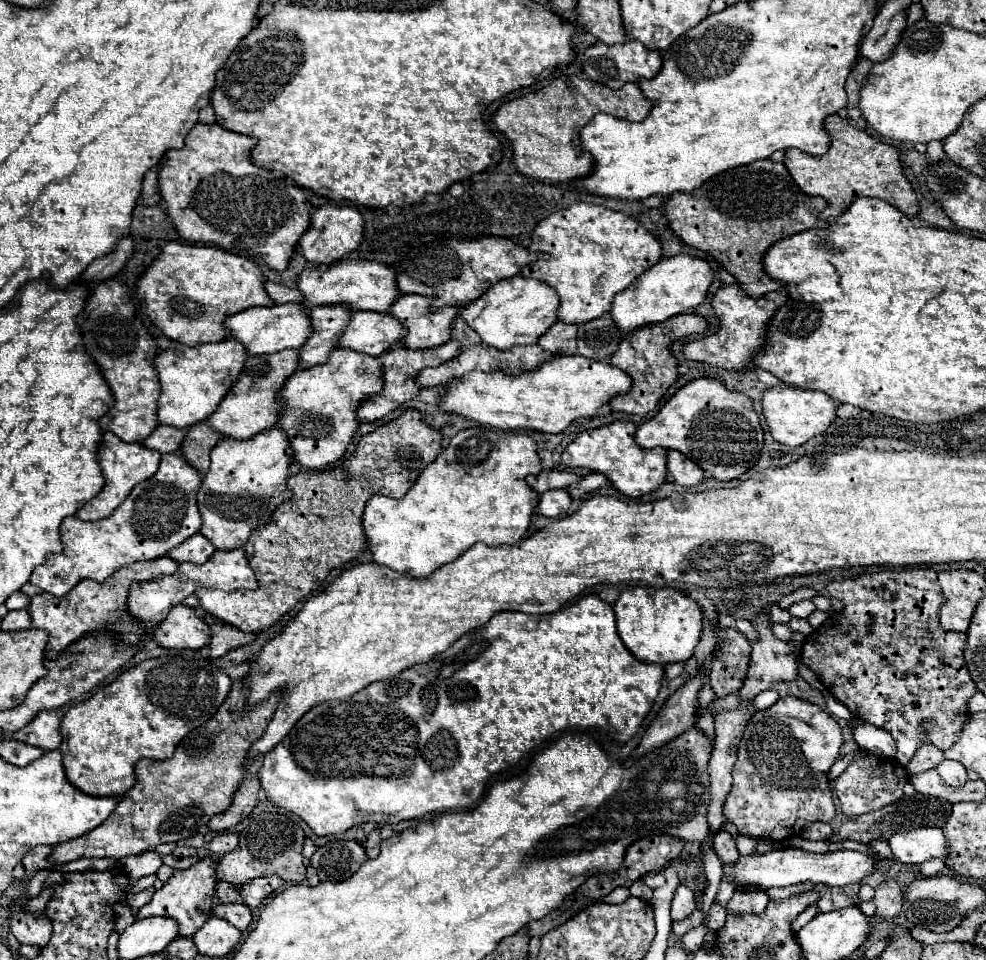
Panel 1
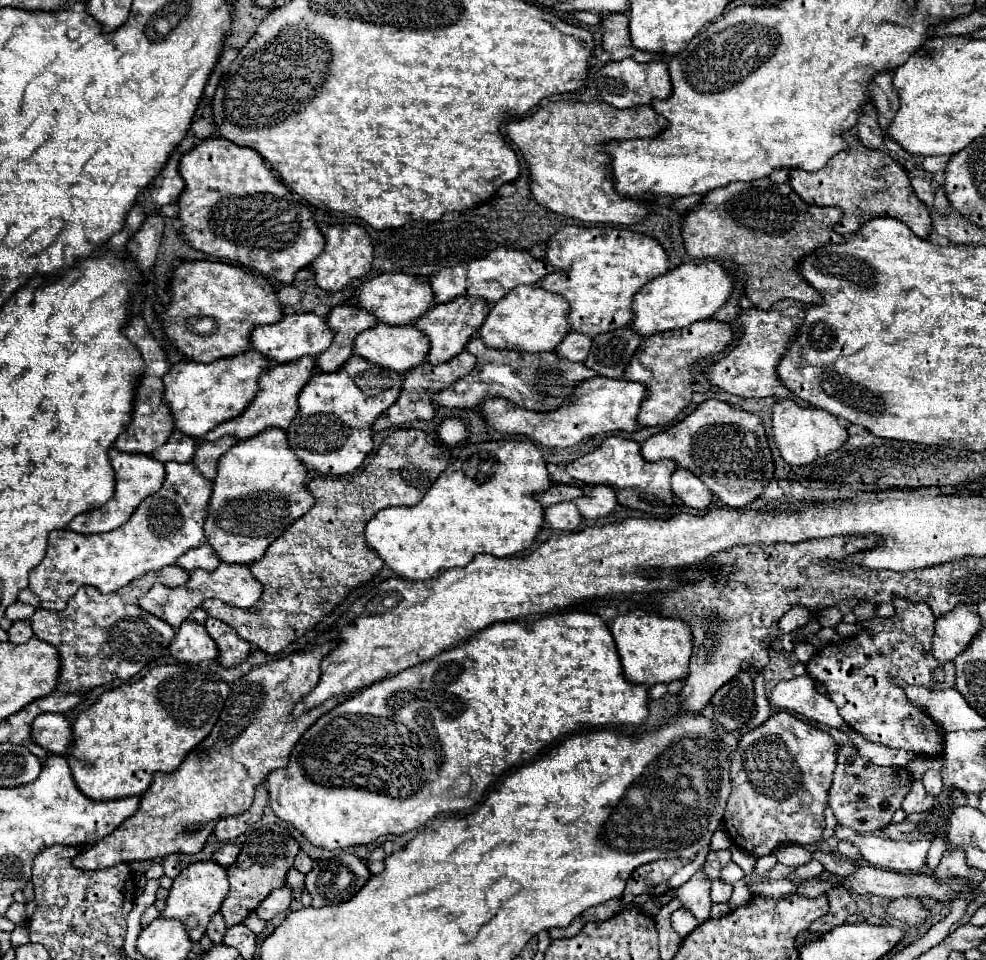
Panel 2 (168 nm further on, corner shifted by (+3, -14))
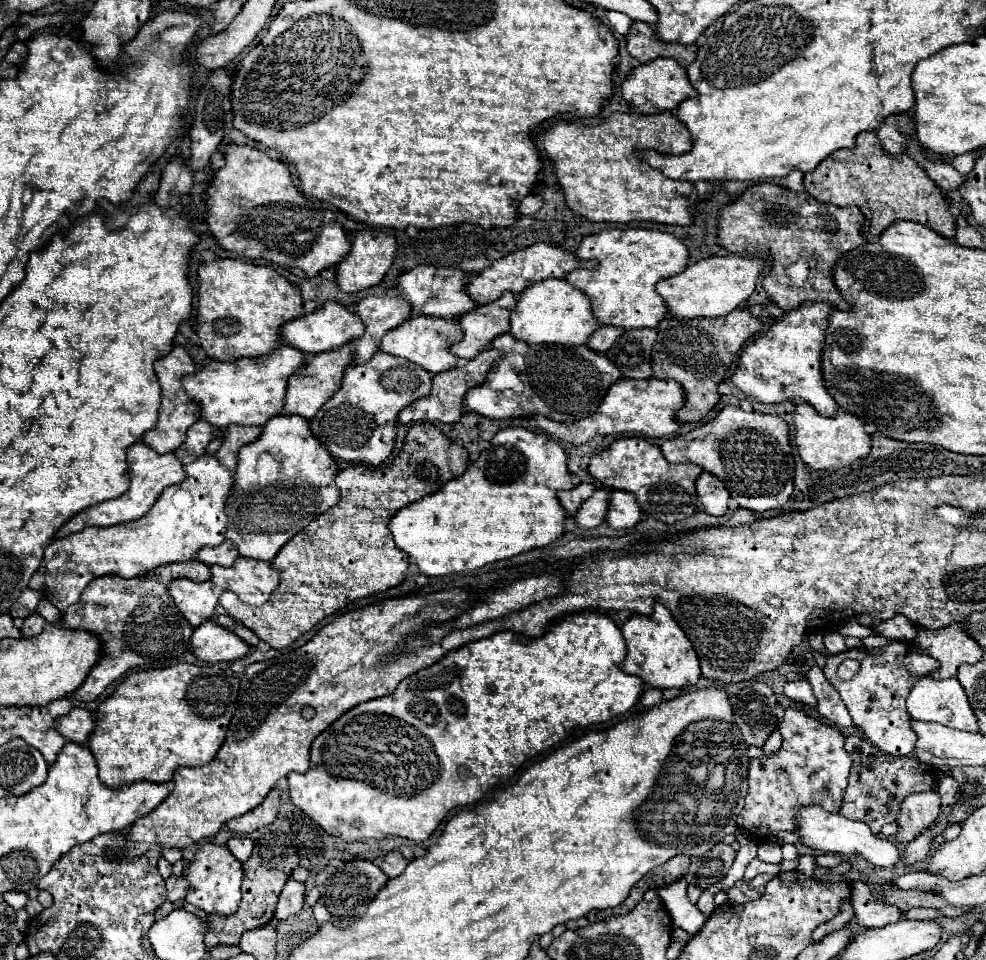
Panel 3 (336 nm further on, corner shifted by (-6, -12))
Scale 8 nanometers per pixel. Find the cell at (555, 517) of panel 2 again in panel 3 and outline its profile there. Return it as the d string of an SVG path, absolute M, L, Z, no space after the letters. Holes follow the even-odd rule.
M596 490L592 498L588 498L588 502L584 502L584 506L580 506L580 510L574 514L576 526L582 530L596 528L598 524L604 522L606 508L608 508L608 492Z

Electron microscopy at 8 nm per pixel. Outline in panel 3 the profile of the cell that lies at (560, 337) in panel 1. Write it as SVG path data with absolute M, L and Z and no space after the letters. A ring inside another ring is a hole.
M598 326L598 330L594 330L586 346L596 352L606 352L622 332L624 332L622 328L614 328L614 326Z

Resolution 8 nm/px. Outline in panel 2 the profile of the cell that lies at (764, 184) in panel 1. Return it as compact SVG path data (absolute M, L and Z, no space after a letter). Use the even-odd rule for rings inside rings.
M769 178L731 182L709 192L697 210L685 216L683 240L693 258L727 260L741 266L745 272L745 296L759 310L769 310L785 298L821 304L821 294L799 274L797 264L815 248L845 240L835 232L841 214L841 208L807 204L789 184L773 184Z

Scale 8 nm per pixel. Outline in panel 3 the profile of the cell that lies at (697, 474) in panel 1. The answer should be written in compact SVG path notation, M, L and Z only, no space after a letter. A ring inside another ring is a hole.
M702 472L700 478L696 480L696 494L698 494L698 500L702 502L706 514L712 514L712 516L726 514L730 494L716 476Z

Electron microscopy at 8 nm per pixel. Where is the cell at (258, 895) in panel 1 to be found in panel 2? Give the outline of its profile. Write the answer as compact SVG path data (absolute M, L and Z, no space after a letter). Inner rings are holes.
M283 886L283 888L271 892L271 896L267 896L267 900L263 900L263 904L255 910L255 914L263 920L271 920L277 914L285 912L289 908L291 900L293 900L293 892L287 886Z

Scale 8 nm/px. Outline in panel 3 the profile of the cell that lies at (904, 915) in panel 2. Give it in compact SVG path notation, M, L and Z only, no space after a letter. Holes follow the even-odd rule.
M852 882L852 906L854 918L862 928L878 928L902 918L902 910L898 906L890 906L872 896L872 890L864 882Z

